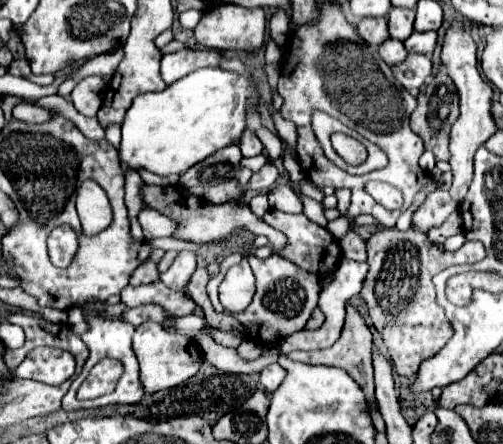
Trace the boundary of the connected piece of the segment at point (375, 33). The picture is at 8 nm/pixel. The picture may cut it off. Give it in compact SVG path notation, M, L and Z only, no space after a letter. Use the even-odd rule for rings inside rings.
M368 16L368 18L362 18L356 28L358 28L360 38L366 44L370 44L370 46L378 46L386 38L390 38L388 36L388 24L386 24L386 18L384 16Z

